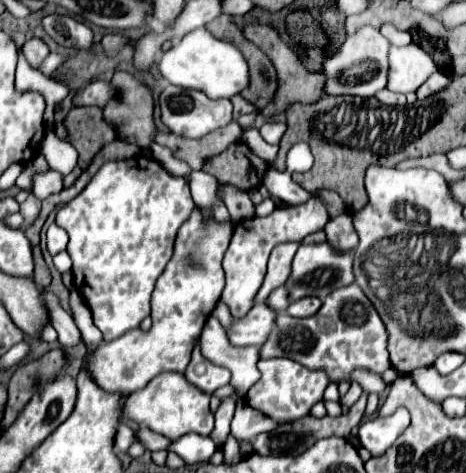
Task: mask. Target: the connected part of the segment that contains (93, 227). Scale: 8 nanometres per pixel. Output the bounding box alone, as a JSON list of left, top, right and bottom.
[56,155,196,341]

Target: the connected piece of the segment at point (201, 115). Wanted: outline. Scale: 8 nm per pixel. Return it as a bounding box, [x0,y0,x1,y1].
[160,85,232,139]

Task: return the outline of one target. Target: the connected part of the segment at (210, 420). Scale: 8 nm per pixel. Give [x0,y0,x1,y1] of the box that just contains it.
[124,373,214,441]

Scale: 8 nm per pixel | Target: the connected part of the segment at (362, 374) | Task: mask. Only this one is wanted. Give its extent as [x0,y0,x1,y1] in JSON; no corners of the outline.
[356,371,386,393]

